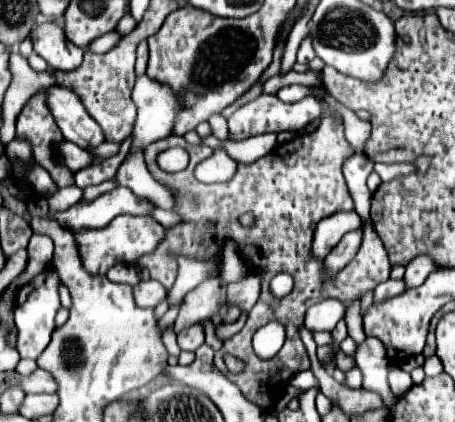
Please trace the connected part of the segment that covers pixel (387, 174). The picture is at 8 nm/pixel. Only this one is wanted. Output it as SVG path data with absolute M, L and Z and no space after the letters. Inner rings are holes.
M375 163L375 173L379 173L381 181L391 181L391 179L397 177L397 175L409 175L409 173L413 173L413 171L415 171L415 167L413 167L413 165L407 165L407 163L403 163L403 165Z

